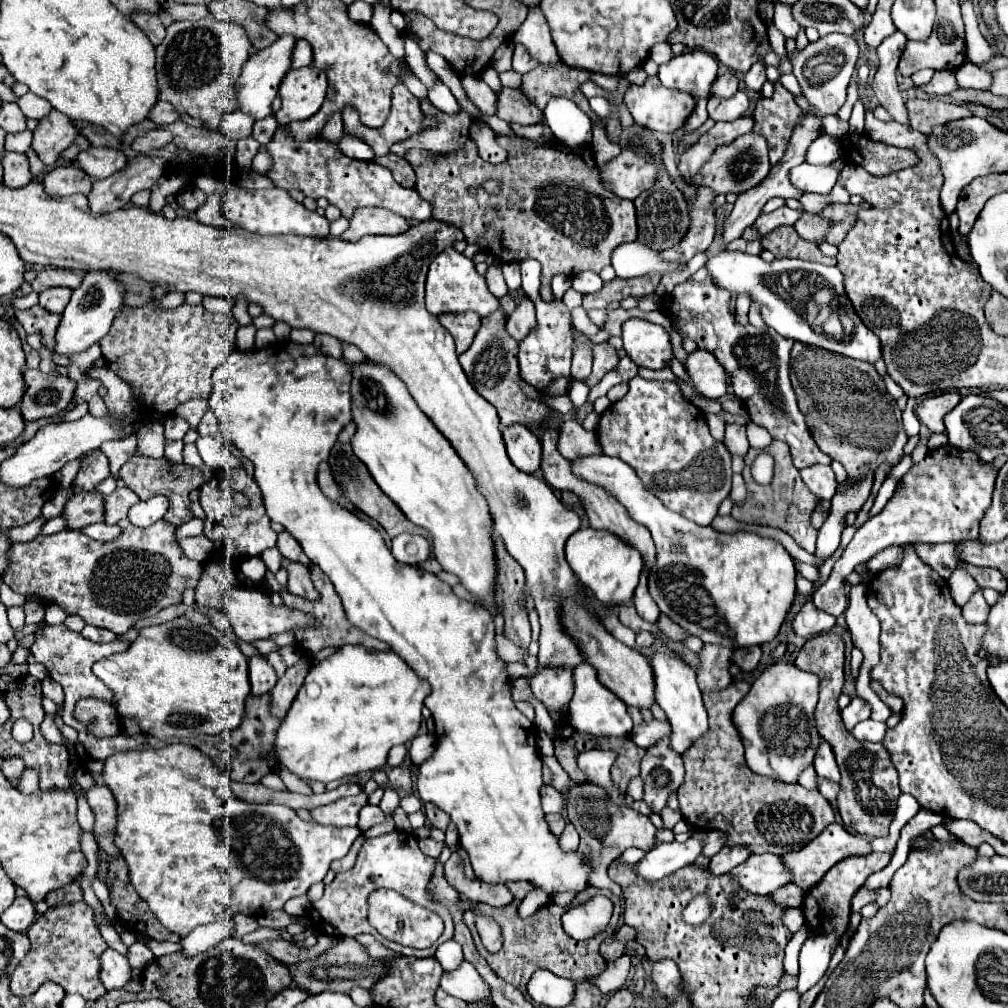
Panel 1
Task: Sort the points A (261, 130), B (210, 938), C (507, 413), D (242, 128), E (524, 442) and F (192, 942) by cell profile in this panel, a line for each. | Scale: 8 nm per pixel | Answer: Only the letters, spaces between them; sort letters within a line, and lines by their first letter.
A
B F
C
D
E

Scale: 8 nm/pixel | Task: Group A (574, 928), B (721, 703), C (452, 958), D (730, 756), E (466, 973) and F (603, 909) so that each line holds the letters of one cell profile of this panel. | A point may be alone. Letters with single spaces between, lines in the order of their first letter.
A F
B D
C
E

